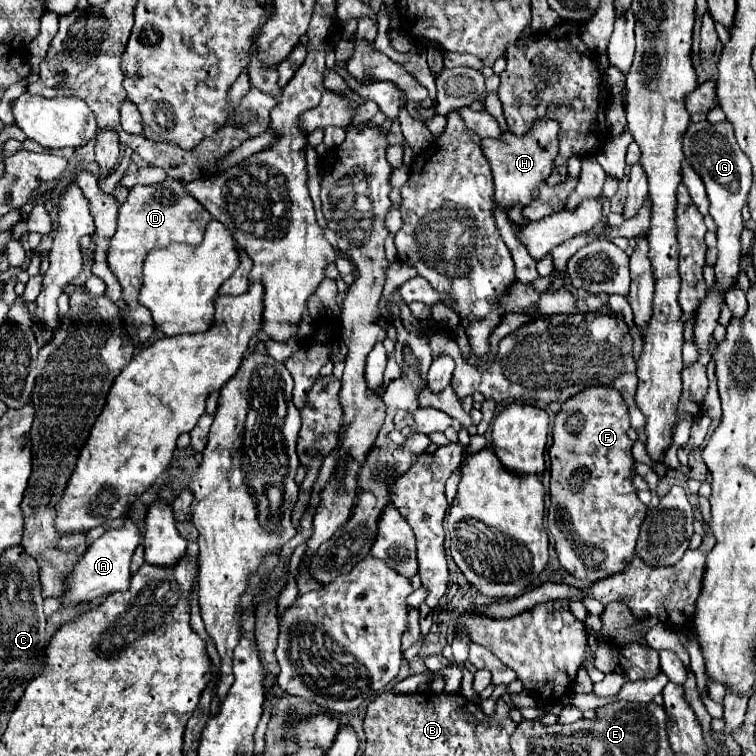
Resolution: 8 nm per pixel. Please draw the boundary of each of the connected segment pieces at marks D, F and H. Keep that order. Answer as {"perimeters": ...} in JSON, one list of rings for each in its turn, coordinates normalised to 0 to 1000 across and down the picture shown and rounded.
{"perimeters":[[[[220,235],[212,243],[177,246],[172,251],[172,257],[169,257],[167,267],[161,270],[159,283],[156,283],[153,310],[146,317],[143,352],[151,360],[151,365],[156,368],[156,373],[161,376],[161,392],[175,407],[177,423],[164,421],[164,434],[180,458],[188,458],[198,447],[198,442],[204,439],[204,429],[201,429],[201,421],[196,418],[196,410],[185,407],[185,402],[183,402],[190,341],[196,339],[198,331],[222,325],[225,320],[262,323],[270,315],[270,304],[272,304],[272,296],[278,291],[280,291],[278,280],[243,251],[238,238]]],[[[802,511],[775,513],[772,519],[757,524],[743,534],[733,556],[730,569],[733,585],[725,595],[730,611],[728,614],[730,667],[725,672],[725,704],[733,709],[733,725],[743,751],[751,759],[778,772],[812,762],[836,743],[841,714],[847,706],[847,693],[854,683],[854,669],[844,661],[841,646],[836,640],[841,622],[833,595],[839,585],[831,579],[831,569],[833,569],[833,550],[828,529],[820,524],[817,516]]],[[[714,159],[714,164],[704,167],[696,180],[667,175],[661,185],[638,183],[638,204],[643,206],[651,222],[656,265],[669,278],[675,278],[677,270],[701,270],[706,265],[704,254],[730,228],[730,217],[738,204],[738,164],[735,159]]]]}

